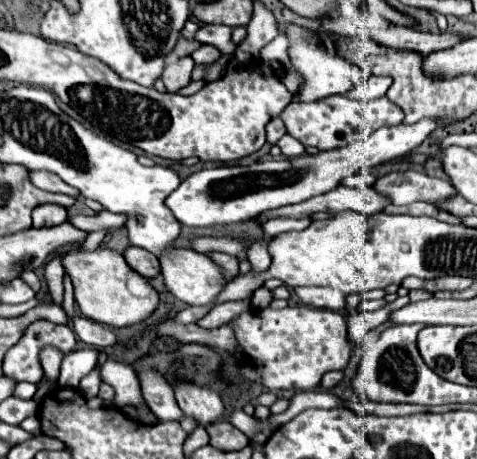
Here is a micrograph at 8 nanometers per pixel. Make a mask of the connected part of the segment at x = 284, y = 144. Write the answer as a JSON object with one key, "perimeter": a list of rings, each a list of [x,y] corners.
{"perimeter":[[[284,134],[284,136],[278,140],[278,146],[280,146],[280,150],[282,150],[282,154],[284,154],[286,158],[296,158],[296,156],[304,154],[304,146],[302,146],[298,140],[294,140],[290,134]]]}

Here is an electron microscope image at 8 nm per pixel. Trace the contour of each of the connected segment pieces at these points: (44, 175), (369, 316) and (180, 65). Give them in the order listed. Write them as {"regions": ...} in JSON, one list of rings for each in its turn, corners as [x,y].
{"regions":[[[[38,170],[38,172],[30,172],[30,182],[40,188],[40,190],[48,190],[48,192],[62,192],[68,196],[74,196],[78,200],[84,200],[84,196],[74,190],[72,186],[68,186],[64,180],[60,180],[56,174],[46,172],[46,170]]],[[[396,298],[392,304],[386,304],[384,308],[380,310],[374,310],[374,312],[356,312],[350,320],[348,320],[348,334],[350,334],[350,340],[352,340],[352,346],[358,346],[364,342],[364,336],[366,332],[378,328],[380,324],[388,322],[388,312],[394,312],[394,310],[400,310],[402,306],[408,304],[408,298]]],[[[184,56],[178,62],[166,66],[164,74],[162,74],[162,82],[164,82],[166,90],[168,92],[178,92],[180,88],[188,86],[192,70],[194,70],[194,60],[190,56]]]]}

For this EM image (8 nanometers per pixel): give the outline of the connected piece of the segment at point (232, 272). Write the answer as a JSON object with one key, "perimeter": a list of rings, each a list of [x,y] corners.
{"perimeter":[[[210,252],[208,254],[212,258],[212,262],[222,270],[222,274],[232,280],[236,278],[240,272],[238,272],[238,258],[236,256],[230,256],[230,254],[222,254],[222,252]]]}

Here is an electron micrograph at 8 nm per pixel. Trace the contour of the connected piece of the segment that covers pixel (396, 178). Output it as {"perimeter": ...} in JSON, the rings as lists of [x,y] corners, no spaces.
{"perimeter":[[[418,170],[390,172],[376,180],[374,188],[392,198],[392,204],[414,204],[430,202],[440,204],[456,194],[454,186],[444,178],[434,178]]]}

